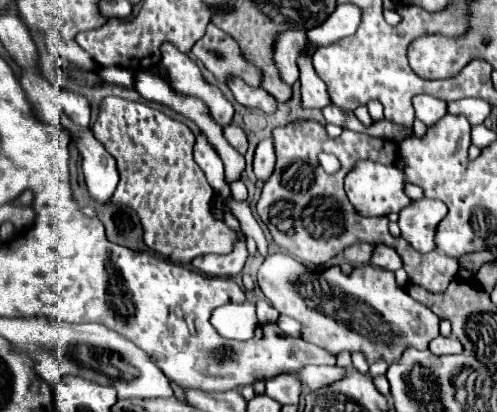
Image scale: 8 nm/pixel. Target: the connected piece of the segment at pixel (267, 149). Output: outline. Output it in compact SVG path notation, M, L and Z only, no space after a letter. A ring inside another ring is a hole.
M264 139L264 141L258 143L256 155L254 155L254 163L260 161L260 159L262 159L262 167L266 171L256 173L256 177L262 179L262 181L266 181L272 175L272 171L274 171L274 145L272 145L272 139ZM270 159L272 159L272 163L270 163Z

